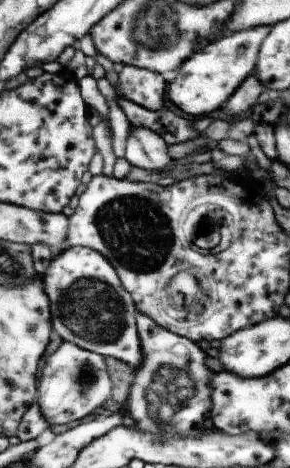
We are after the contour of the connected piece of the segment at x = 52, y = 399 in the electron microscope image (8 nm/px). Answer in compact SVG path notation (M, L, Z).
M62 341L56 351L46 357L46 366L38 381L36 402L49 425L70 425L88 417L98 407L107 405L112 395L112 381L105 357L75 343Z

